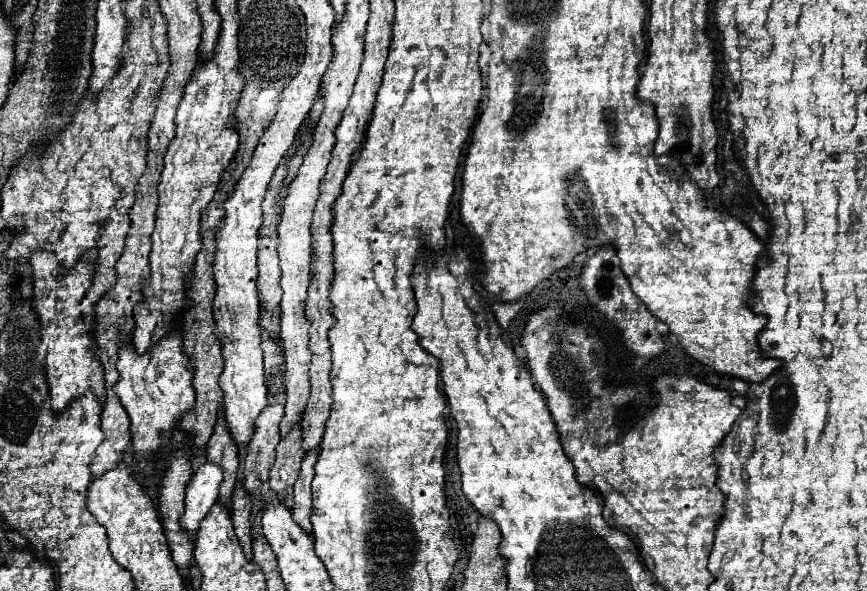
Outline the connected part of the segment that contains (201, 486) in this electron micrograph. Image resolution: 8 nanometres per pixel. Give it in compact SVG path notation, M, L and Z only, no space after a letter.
M211 462L201 464L195 470L193 478L189 480L185 492L185 512L179 518L179 524L191 540L195 540L201 520L209 514L209 508L217 502L221 480L223 480L221 468Z

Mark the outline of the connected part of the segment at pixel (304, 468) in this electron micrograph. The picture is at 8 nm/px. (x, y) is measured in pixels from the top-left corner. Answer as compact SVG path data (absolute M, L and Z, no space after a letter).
M317 450L309 452L303 458L301 464L301 474L293 486L293 520L309 534L311 532L311 508L313 508L313 498L311 498L311 480L313 480L313 466L317 462Z

